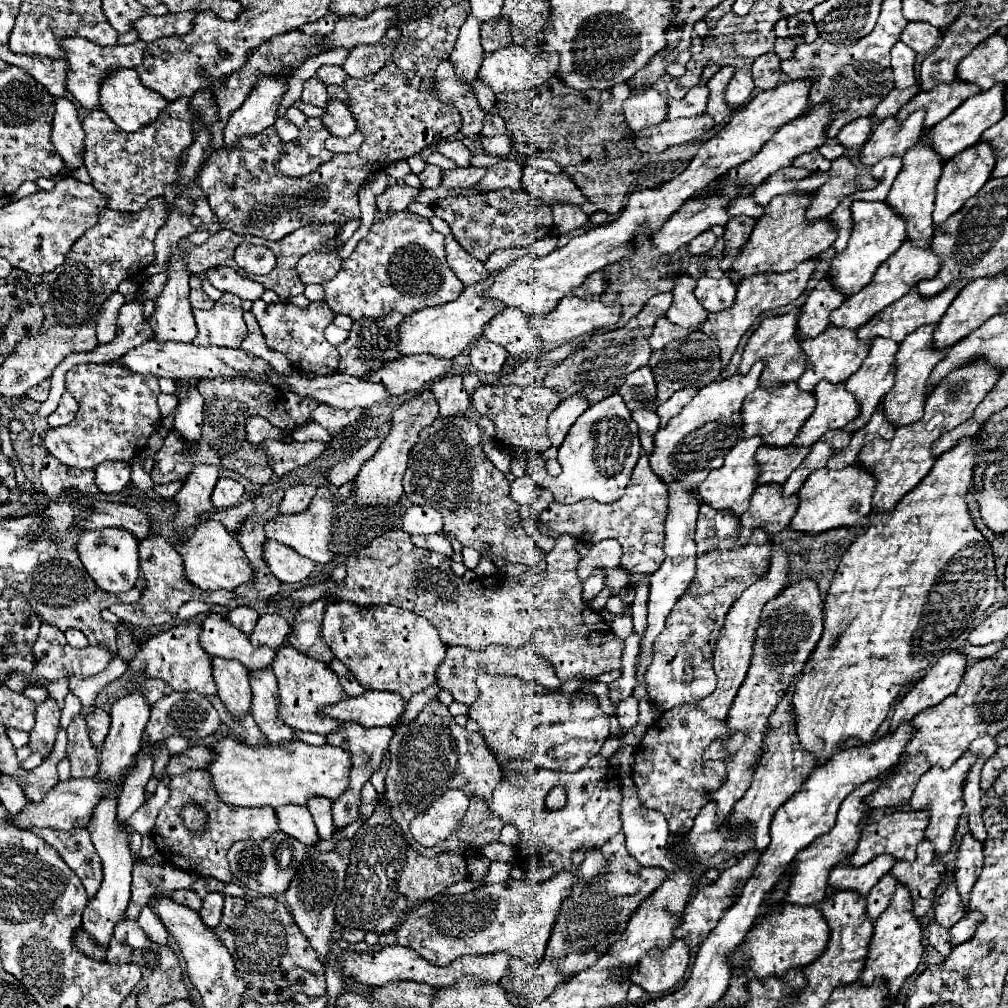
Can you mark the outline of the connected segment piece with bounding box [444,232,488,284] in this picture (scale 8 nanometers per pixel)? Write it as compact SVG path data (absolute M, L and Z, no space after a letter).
M444 232L444 238L446 238L448 264L464 284L476 284L476 282L488 278L484 264L480 260L472 258L468 252L464 252L464 248L460 248L460 244L454 240L454 236L450 232Z

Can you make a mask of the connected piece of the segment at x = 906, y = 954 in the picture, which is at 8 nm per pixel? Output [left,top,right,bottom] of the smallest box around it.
[860,886,922,1006]

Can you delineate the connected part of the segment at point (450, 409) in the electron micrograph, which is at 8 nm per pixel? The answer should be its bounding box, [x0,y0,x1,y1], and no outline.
[430,374,470,418]

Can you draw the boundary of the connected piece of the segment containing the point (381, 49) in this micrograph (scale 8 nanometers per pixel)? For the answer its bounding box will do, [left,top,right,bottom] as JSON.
[342,28,400,78]

